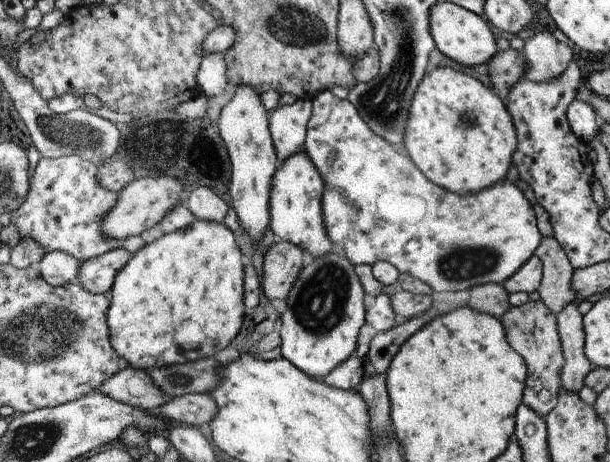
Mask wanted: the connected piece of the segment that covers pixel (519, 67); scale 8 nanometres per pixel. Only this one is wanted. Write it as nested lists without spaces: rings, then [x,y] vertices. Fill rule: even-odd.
[[[507,49],[499,51],[497,55],[488,63],[489,79],[501,93],[501,98],[505,98],[505,103],[509,99],[509,91],[515,87],[525,76],[527,71],[527,61],[522,51]]]

